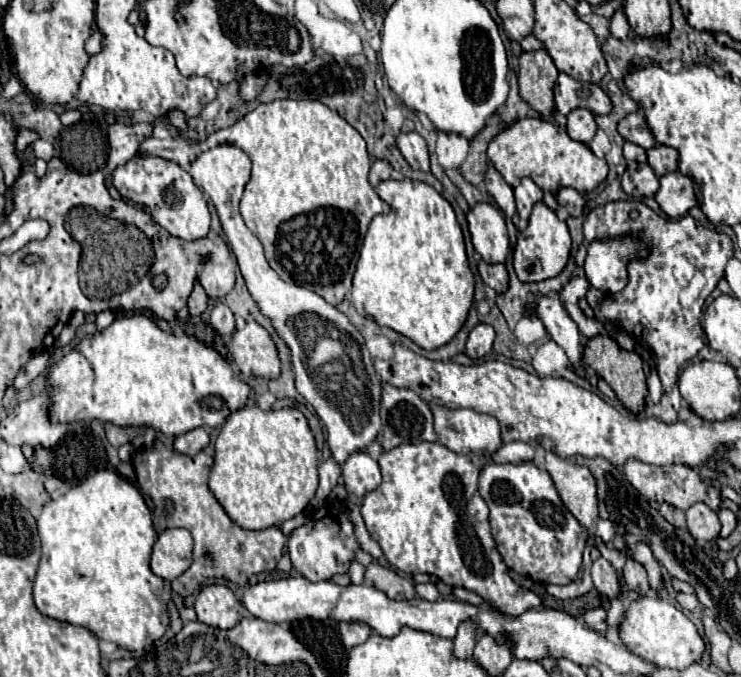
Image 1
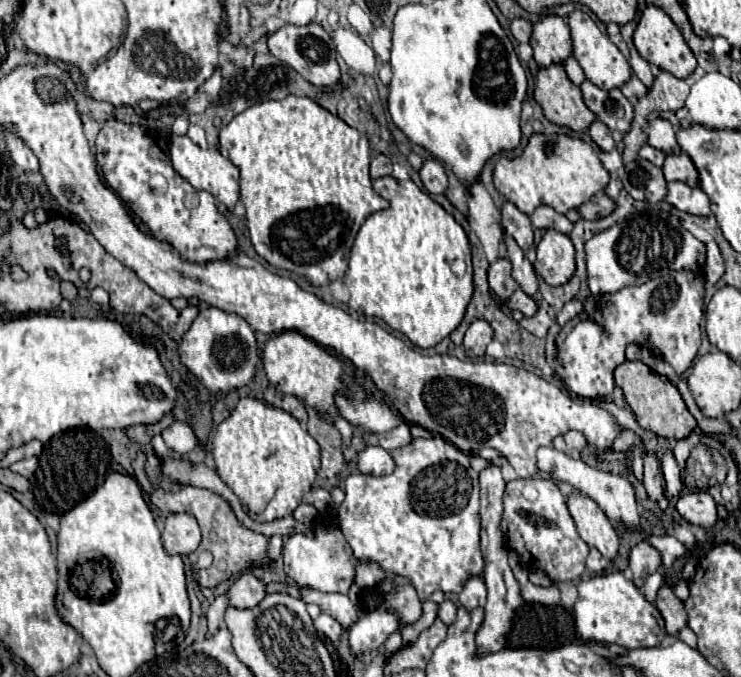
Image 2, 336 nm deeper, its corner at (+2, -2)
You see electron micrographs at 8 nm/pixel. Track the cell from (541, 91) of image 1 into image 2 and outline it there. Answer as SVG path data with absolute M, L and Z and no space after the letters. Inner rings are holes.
M551 63L549 67L539 69L533 97L541 105L545 119L557 125L565 125L573 131L587 129L595 119L583 103L581 89L569 81L563 65L559 63Z

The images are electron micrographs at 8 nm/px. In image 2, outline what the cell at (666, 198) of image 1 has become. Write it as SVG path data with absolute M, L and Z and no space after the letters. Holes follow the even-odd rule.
M671 181L667 183L667 197L665 201L673 207L677 207L679 211L691 213L691 215L709 215L709 197L705 191L701 191L699 187L689 187L687 183L681 181Z

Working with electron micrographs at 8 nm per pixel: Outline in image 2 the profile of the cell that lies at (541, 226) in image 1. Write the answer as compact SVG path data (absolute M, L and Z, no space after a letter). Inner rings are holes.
M547 229L537 245L537 263L533 263L533 267L537 275L553 287L567 283L575 273L575 249L571 239L555 229Z

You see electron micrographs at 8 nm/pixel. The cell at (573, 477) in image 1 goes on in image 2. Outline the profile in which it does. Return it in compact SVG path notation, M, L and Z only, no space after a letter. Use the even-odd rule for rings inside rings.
M571 493L567 497L567 507L571 517L575 519L579 537L589 547L595 547L603 557L613 559L619 549L619 537L613 529L613 523L605 517L599 505L587 495Z

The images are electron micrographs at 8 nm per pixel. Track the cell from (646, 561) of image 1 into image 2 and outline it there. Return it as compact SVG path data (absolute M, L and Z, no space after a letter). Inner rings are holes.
M661 585L657 599L655 599L655 607L659 609L659 613L665 619L665 629L669 635L677 633L679 629L683 629L687 625L687 617L685 617L685 609L683 603L673 595L669 585Z

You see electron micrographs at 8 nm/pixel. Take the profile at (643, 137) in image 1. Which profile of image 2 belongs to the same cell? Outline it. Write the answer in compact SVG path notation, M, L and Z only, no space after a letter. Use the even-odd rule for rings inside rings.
M661 117L649 121L647 127L647 143L663 153L681 153L681 147L675 139L673 125Z

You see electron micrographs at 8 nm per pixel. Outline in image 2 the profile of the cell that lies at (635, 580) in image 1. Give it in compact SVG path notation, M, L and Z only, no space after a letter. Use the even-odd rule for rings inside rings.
M641 541L631 549L629 569L633 571L633 583L639 589L645 585L645 579L659 567L661 567L661 555L647 541Z

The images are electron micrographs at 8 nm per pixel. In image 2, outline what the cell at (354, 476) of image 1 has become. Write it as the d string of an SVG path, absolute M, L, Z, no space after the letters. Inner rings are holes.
M369 445L365 447L363 451L359 451L359 457L357 457L357 469L365 475L387 475L395 469L395 463L389 455L389 451L385 451L383 447L379 445Z

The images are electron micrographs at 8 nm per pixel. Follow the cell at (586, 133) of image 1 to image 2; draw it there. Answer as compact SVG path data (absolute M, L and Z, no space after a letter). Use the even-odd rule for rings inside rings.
M597 119L589 125L589 135L591 135L591 139L593 139L603 151L611 151L613 145L615 145L615 141L613 141L611 131L607 129L607 125L603 125L603 123L597 121Z

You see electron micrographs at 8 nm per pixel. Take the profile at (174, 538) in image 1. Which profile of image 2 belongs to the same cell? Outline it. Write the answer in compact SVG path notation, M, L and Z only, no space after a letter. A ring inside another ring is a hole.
M169 515L163 529L163 547L169 555L191 555L201 543L201 531L193 515Z

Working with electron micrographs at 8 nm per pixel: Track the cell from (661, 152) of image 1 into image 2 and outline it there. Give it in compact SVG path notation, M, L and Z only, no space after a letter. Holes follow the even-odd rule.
M669 153L663 163L663 175L667 181L683 181L689 187L697 187L697 169L685 153Z

